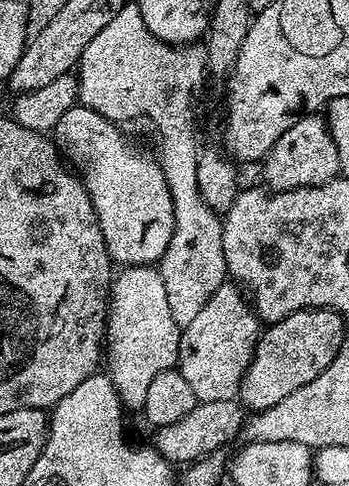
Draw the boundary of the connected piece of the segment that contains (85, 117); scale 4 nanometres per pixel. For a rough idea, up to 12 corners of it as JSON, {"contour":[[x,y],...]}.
{"contour":[[76,104],[53,141],[89,192],[112,263],[173,236],[162,165]]}

